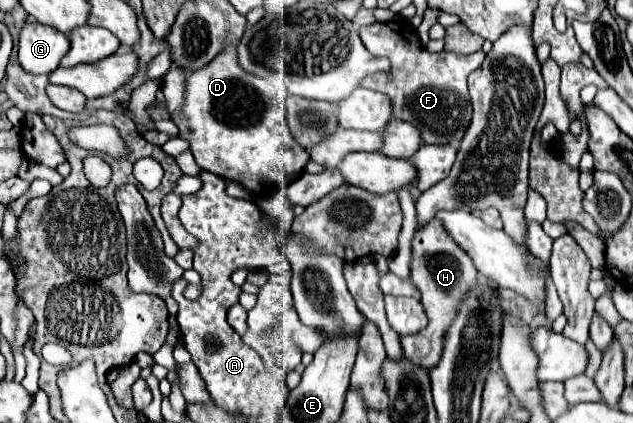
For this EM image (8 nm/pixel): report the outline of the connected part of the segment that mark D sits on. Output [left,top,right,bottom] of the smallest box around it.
[172,45,308,193]

